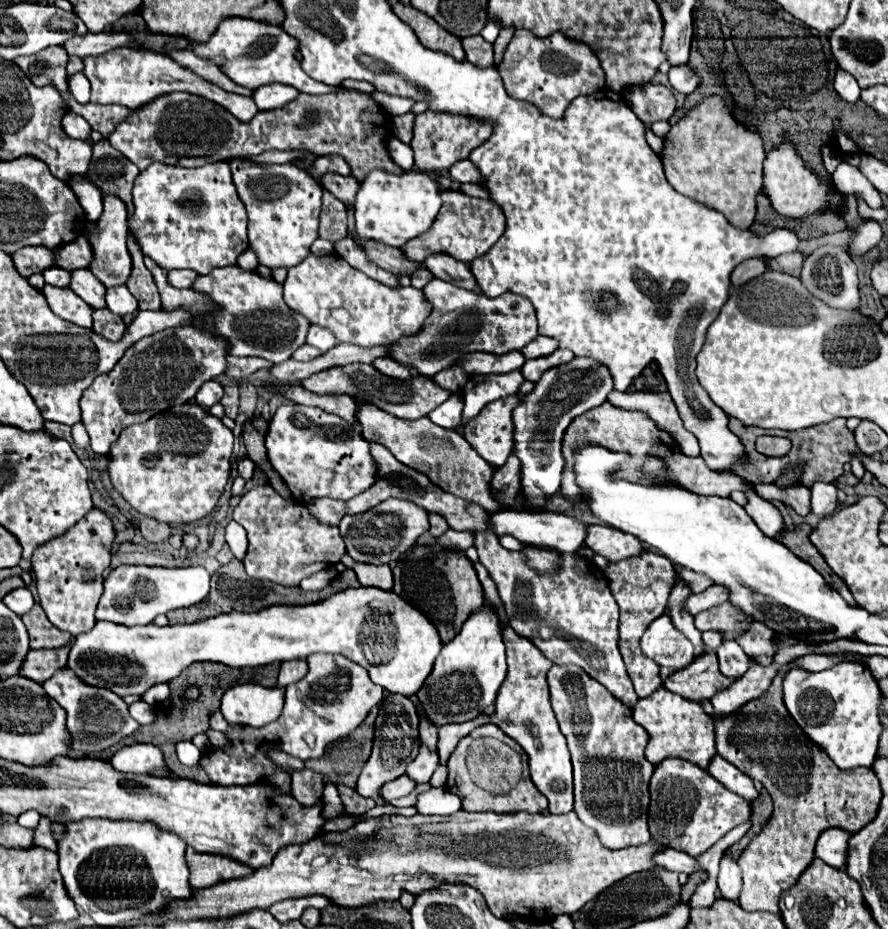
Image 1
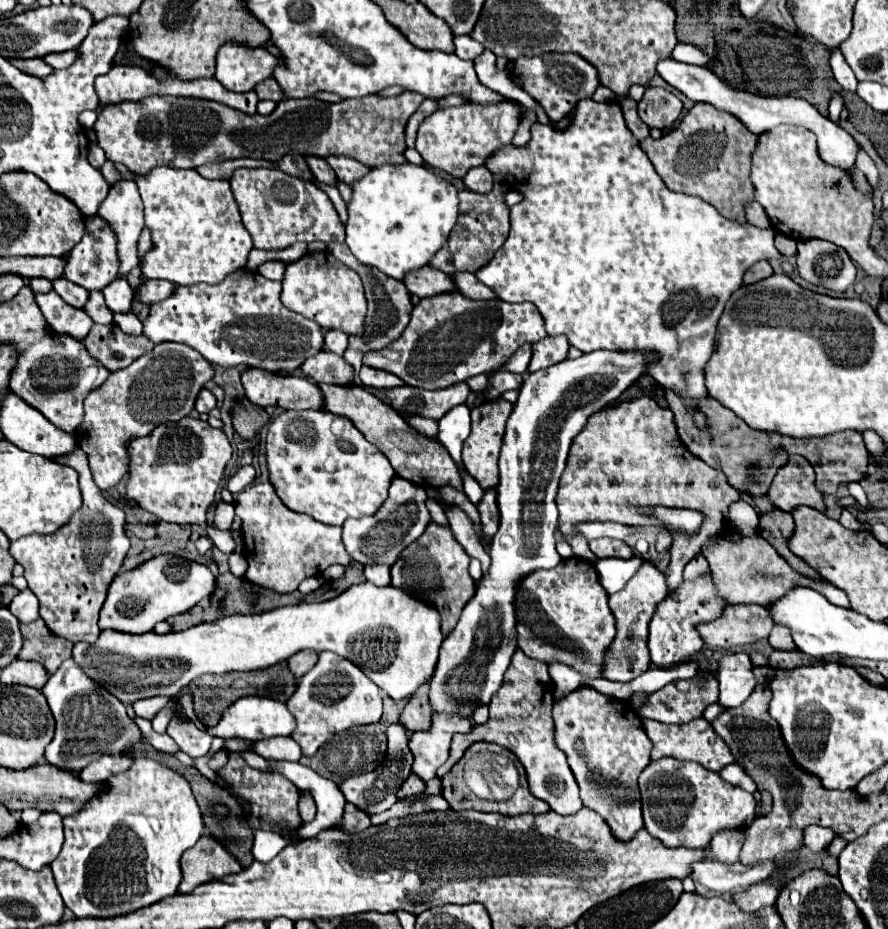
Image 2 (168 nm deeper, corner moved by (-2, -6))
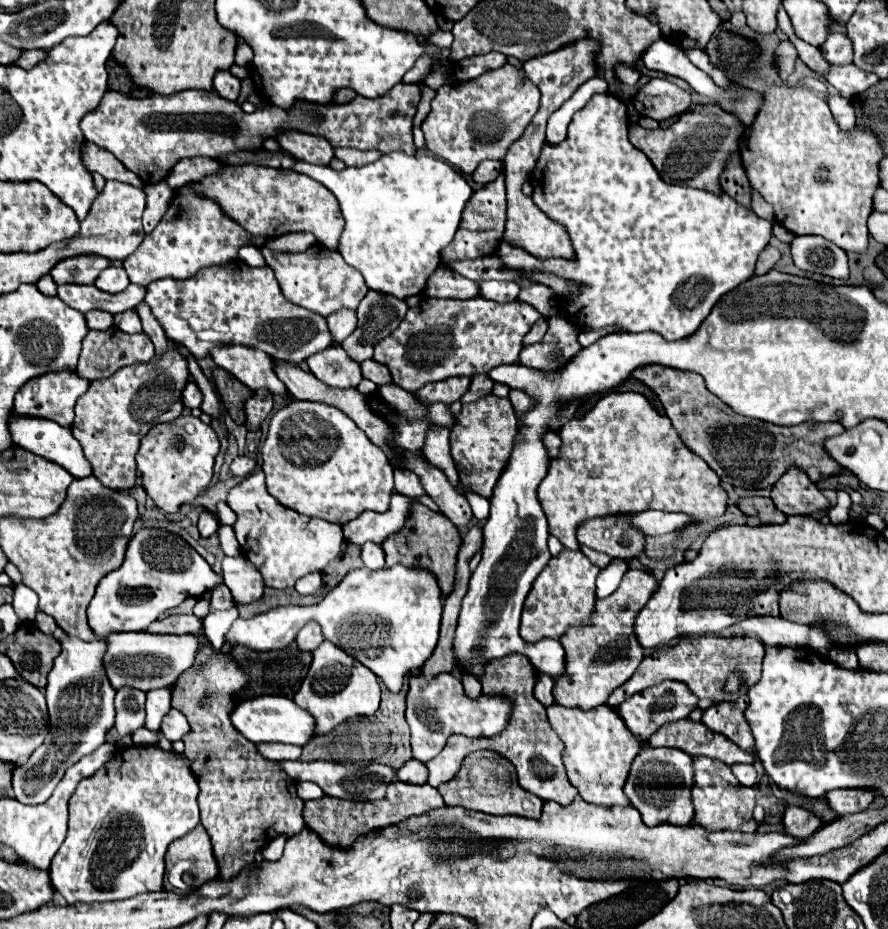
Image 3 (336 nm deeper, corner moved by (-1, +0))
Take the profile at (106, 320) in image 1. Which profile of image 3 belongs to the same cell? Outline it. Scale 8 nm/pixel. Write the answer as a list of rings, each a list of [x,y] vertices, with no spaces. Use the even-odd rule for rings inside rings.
[[[110,328],[106,332],[90,330],[82,342],[82,352],[80,352],[80,360],[76,366],[76,374],[84,376],[84,380],[88,380],[88,382],[94,382],[94,380],[112,376],[118,368],[138,364],[138,362],[148,362],[152,358],[154,358],[154,346],[144,332],[142,334],[126,334],[118,328]]]

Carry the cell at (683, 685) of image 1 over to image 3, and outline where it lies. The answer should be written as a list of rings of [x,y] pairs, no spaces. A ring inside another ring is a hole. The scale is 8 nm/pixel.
[[[668,680],[668,682],[662,682],[654,688],[648,688],[646,692],[638,692],[638,696],[630,696],[630,700],[624,700],[624,704],[620,704],[616,708],[616,712],[618,712],[618,716],[622,716],[624,724],[630,728],[630,732],[634,732],[634,736],[638,736],[640,744],[646,744],[648,738],[662,724],[686,718],[696,704],[698,704],[698,698],[686,688],[686,684]]]

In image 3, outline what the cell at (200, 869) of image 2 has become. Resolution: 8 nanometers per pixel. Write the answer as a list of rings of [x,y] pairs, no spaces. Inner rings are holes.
[[[202,824],[170,844],[170,848],[166,850],[166,866],[176,864],[178,860],[194,862],[200,870],[200,876],[204,876],[206,880],[214,880],[214,876],[218,876],[218,864],[212,854],[210,836]]]

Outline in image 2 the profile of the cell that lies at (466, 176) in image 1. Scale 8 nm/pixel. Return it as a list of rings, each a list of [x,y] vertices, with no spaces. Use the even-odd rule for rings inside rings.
[[[485,166],[479,168],[471,168],[465,176],[463,176],[463,184],[465,188],[479,192],[479,194],[489,194],[493,190],[493,174],[489,170],[485,170]]]

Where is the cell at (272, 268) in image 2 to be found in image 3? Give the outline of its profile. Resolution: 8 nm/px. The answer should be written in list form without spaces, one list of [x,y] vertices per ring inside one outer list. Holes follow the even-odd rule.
[[[242,246],[240,252],[238,252],[238,258],[240,260],[246,260],[248,266],[264,266],[264,256],[258,252],[258,248],[254,246]]]

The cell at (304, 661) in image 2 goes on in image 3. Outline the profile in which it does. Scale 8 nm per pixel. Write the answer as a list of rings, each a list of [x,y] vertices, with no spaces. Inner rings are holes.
[[[310,620],[310,624],[306,624],[306,626],[298,632],[298,636],[296,636],[298,648],[300,648],[300,650],[308,650],[308,652],[314,652],[314,650],[320,646],[322,640],[324,640],[322,630],[320,630],[318,622],[314,622],[314,620]]]

